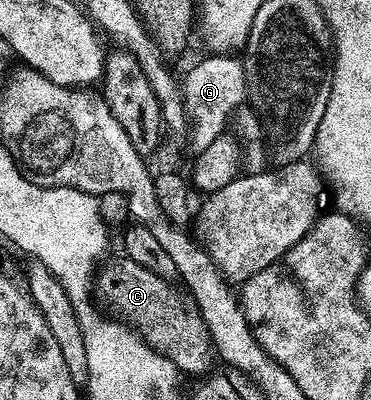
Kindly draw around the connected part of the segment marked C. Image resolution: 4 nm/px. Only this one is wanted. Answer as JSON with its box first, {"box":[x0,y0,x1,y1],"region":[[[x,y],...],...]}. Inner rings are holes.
{"box":[94,255,214,374],"region":[[[120,255],[117,261],[112,261],[104,270],[99,270],[94,281],[94,289],[104,296],[104,301],[112,305],[111,316],[119,319],[128,328],[133,329],[138,336],[144,338],[144,342],[155,349],[156,352],[170,359],[183,374],[200,373],[203,374],[208,364],[214,361],[214,350],[212,347],[212,336],[208,334],[208,328],[204,320],[200,318],[200,311],[191,300],[186,299],[172,286],[173,282],[166,277],[160,277],[154,271],[142,267],[136,261],[131,261],[127,255]]]}

